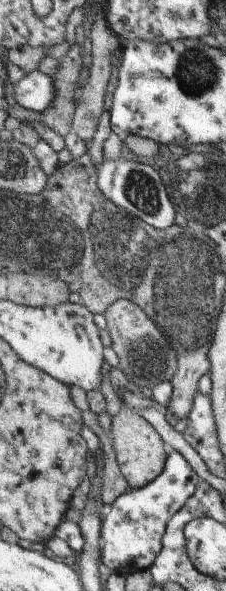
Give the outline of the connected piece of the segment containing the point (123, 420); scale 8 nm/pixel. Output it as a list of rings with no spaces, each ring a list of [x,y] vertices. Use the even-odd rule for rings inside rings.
[[[125,408],[110,419],[110,433],[116,451],[116,459],[128,480],[130,490],[139,490],[158,479],[165,470],[169,454],[161,432],[153,426],[137,409]]]

